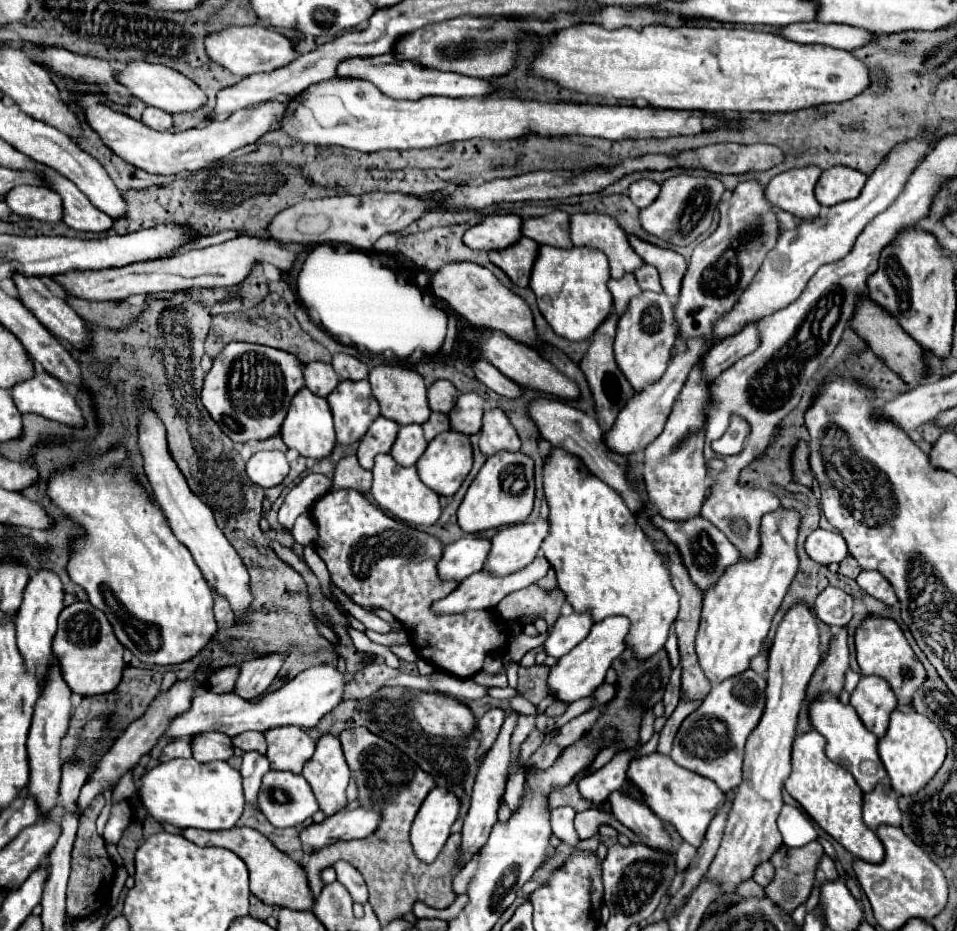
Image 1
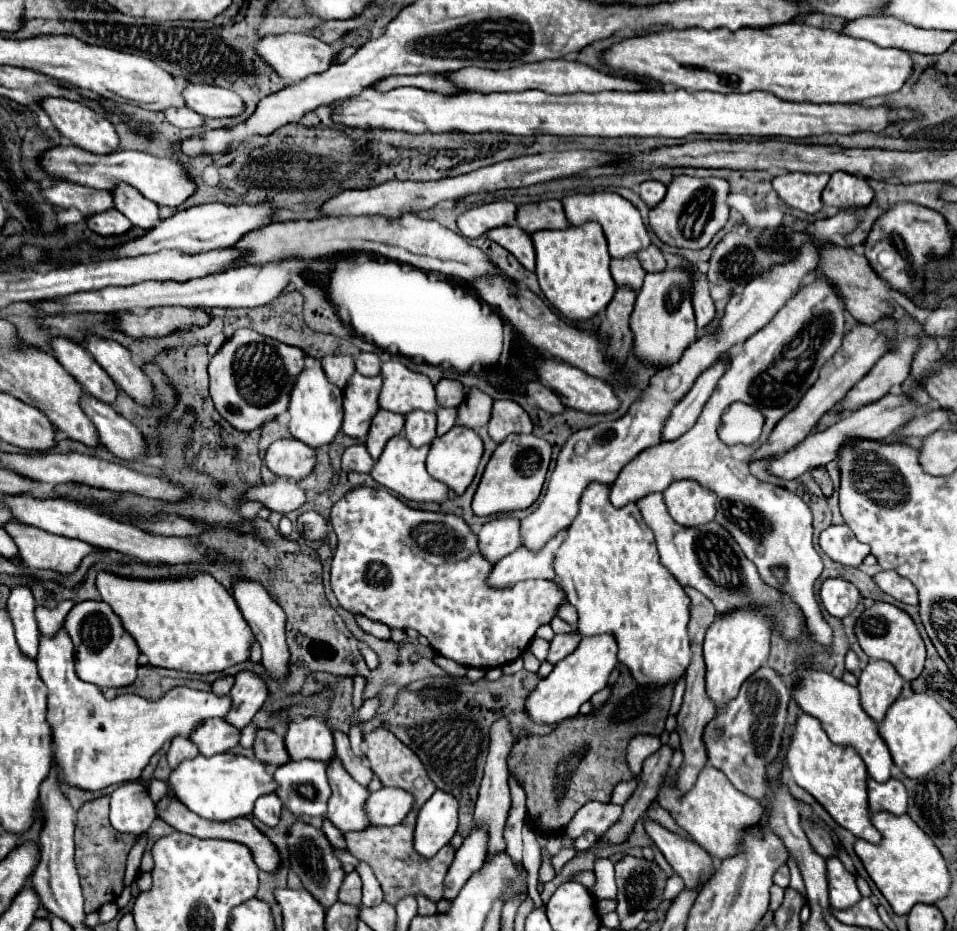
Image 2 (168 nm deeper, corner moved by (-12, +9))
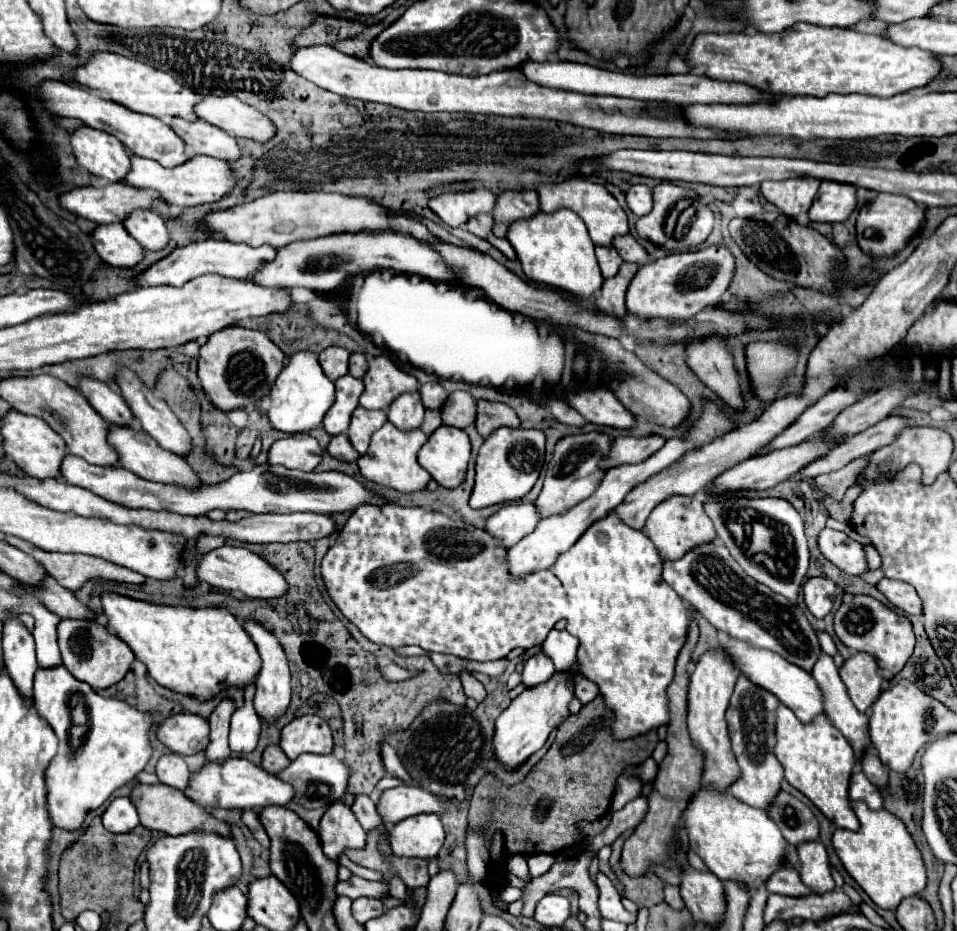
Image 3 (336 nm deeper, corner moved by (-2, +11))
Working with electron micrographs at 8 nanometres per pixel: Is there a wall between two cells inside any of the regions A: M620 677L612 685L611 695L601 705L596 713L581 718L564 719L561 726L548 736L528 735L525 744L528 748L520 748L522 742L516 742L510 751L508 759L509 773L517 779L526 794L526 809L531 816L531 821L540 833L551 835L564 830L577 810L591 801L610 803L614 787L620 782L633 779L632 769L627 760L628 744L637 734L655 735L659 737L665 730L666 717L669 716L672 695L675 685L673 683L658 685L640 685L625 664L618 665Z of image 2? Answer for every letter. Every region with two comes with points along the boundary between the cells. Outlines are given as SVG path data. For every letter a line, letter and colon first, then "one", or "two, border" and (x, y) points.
A: one

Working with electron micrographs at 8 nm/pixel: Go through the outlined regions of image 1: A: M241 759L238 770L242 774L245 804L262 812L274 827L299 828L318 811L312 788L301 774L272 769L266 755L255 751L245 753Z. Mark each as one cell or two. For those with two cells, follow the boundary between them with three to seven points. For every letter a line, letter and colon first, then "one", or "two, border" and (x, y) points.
A: two, border (271, 768), (261, 777), (256, 798), (256, 804), (259, 809)

